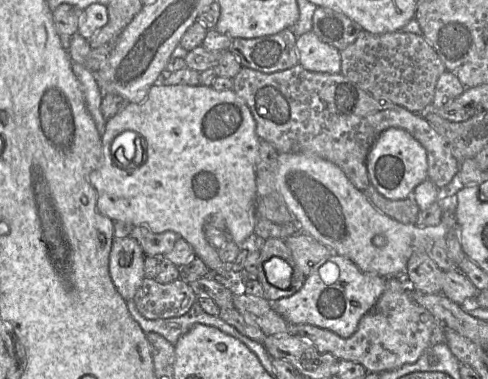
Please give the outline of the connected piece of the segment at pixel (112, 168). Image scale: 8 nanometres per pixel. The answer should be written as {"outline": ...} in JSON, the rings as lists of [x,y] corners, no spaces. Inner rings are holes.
{"outline":[[[157,82],[152,85],[148,91],[146,99],[142,103],[124,103],[121,110],[112,118],[106,120],[105,131],[101,135],[102,156],[100,158],[100,167],[93,170],[89,175],[89,182],[93,186],[97,194],[97,209],[98,211],[109,217],[113,221],[124,221],[134,226],[145,226],[153,233],[163,233],[172,231],[189,242],[198,257],[206,264],[210,271],[216,273],[227,273],[231,270],[231,263],[223,262],[219,255],[218,249],[214,248],[207,240],[204,234],[204,223],[211,215],[221,215],[227,226],[227,233],[230,240],[237,245],[241,245],[254,233],[256,224],[256,204],[257,204],[257,189],[256,189],[256,168],[258,163],[260,139],[256,134],[256,122],[245,102],[240,99],[233,89],[217,91],[211,86],[189,86],[189,85],[165,85],[162,82]],[[124,131],[134,131],[140,135],[143,140],[145,159],[140,165],[123,166],[117,164],[111,152],[112,141]]]}

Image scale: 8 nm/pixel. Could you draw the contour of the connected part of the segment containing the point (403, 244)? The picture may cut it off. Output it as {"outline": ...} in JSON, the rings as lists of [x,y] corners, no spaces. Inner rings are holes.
{"outline":[[[279,154],[274,183],[275,191],[282,196],[288,209],[301,224],[303,232],[329,247],[333,253],[350,259],[361,271],[376,273],[383,278],[397,277],[403,283],[410,282],[407,275],[409,258],[414,253],[427,252],[429,255],[434,241],[446,238],[450,228],[455,225],[456,199],[448,204],[448,210],[444,210],[442,220],[436,226],[419,227],[416,224],[403,224],[379,211],[363,191],[352,184],[340,167],[316,155]],[[376,235],[385,237],[383,246],[377,247],[373,244],[372,240]]]}

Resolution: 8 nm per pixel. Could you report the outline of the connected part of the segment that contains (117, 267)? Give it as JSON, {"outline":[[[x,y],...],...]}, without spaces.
{"outline":[[[130,235],[113,238],[109,271],[116,289],[126,301],[134,299],[145,278],[145,256],[139,242]]]}

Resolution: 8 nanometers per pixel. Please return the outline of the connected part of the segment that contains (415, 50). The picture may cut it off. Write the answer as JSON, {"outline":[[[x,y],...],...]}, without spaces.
{"outline":[[[361,31],[357,39],[340,51],[341,71],[362,90],[380,101],[390,101],[412,113],[427,111],[432,104],[437,81],[446,68],[422,34]]]}

